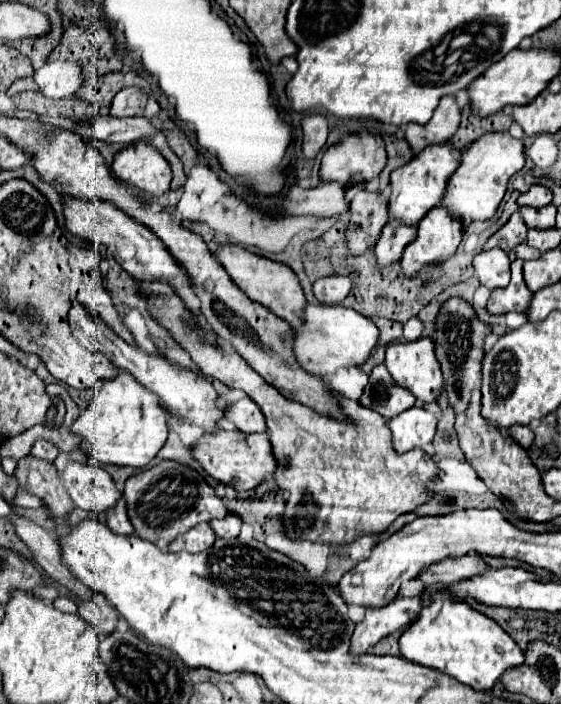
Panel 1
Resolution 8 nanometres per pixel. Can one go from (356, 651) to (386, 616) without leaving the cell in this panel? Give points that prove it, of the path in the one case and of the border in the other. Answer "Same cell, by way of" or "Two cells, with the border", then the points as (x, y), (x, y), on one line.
Same cell, by way of (370, 639)

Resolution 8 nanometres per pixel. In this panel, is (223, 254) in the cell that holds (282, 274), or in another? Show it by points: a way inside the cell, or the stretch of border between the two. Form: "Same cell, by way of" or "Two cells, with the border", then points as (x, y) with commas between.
Same cell, by way of (252, 278)

